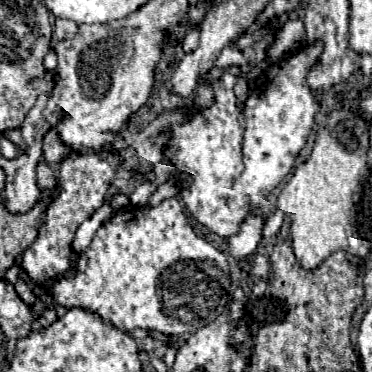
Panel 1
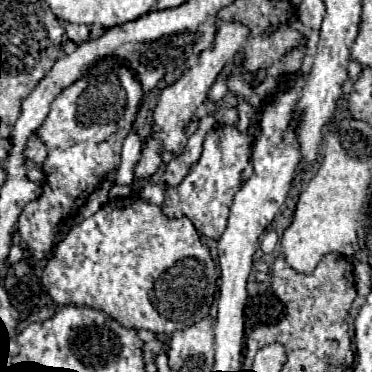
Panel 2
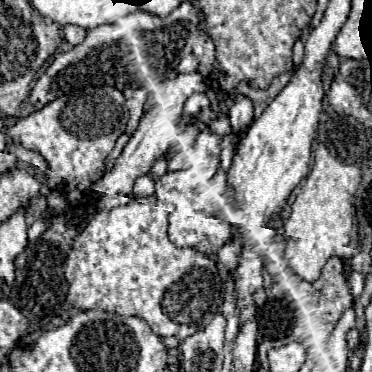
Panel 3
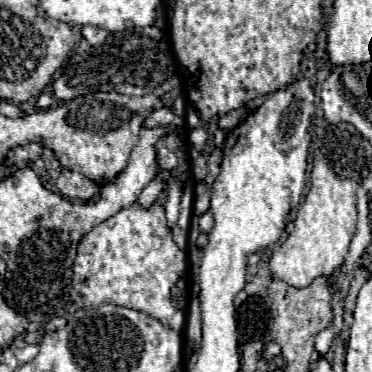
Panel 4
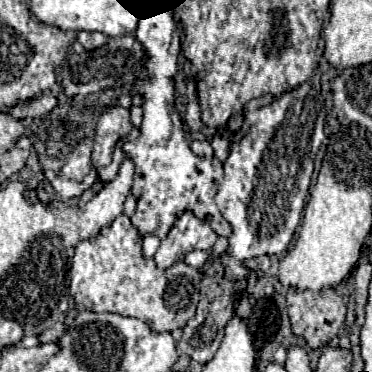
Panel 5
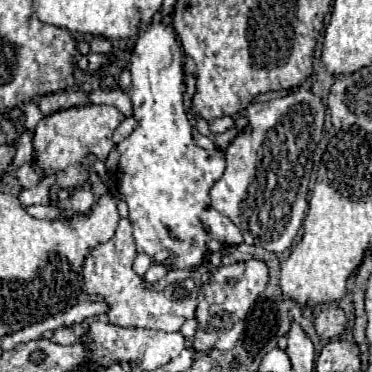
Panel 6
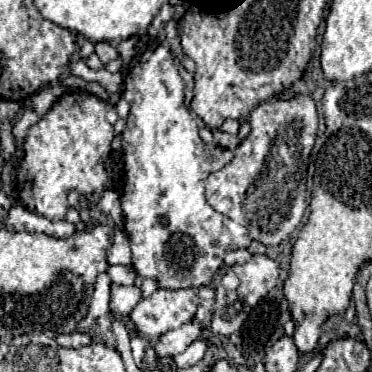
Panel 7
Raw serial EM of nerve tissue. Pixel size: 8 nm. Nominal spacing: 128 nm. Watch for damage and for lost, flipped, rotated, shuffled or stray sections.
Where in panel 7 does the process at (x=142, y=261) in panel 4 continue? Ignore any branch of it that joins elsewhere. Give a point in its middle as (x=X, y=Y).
(x=167, y=310)

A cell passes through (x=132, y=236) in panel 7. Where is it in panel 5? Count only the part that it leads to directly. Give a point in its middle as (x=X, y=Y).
(x=169, y=178)

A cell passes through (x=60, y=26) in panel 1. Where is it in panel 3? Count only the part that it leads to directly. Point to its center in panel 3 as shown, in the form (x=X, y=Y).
(x=75, y=35)

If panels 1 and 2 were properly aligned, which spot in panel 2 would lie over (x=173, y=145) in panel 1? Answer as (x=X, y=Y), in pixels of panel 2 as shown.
(x=181, y=148)

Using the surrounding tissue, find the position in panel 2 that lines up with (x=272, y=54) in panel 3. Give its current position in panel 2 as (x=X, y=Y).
(x=281, y=59)

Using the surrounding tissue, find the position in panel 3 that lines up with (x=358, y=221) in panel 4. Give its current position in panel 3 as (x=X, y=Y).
(x=353, y=216)

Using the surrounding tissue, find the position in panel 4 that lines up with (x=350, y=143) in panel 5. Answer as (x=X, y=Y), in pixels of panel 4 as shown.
(x=338, y=144)

